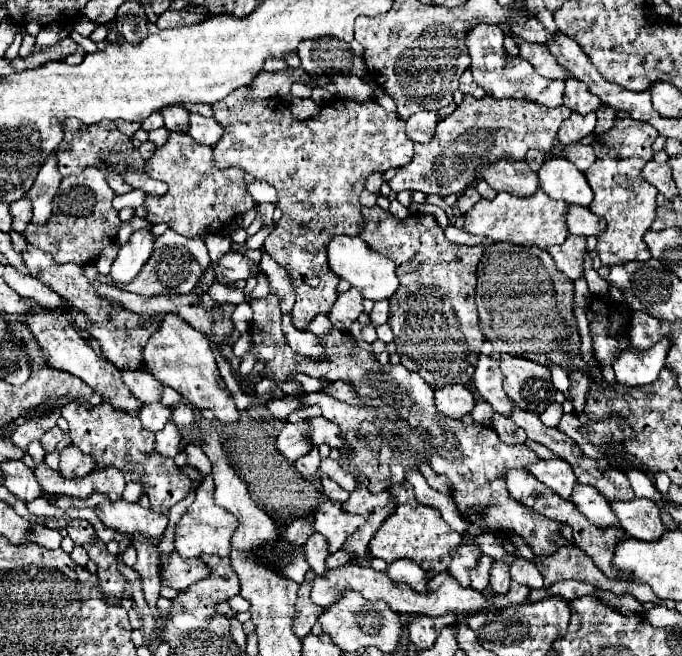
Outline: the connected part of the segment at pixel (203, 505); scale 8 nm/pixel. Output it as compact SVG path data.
M207 476L199 486L197 498L191 504L189 512L175 526L175 550L179 552L181 558L195 558L201 554L229 556L231 552L229 538L235 528L237 528L237 518L213 502L213 480L211 476Z

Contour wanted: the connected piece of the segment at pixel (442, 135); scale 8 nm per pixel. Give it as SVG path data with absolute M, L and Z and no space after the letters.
M465 96L453 114L439 120L431 142L415 144L413 160L397 170L395 178L389 182L391 190L421 190L441 198L461 194L479 180L479 168L487 166L487 162L523 160L529 150L543 150L549 154L557 142L561 122L569 114L571 110L567 106L547 108L529 100L495 100L491 96L477 100Z

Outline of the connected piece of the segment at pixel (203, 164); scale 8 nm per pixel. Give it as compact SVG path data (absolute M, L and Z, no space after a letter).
M183 132L169 134L169 140L161 148L157 148L153 152L153 156L145 162L145 172L151 174L155 180L163 180L169 186L167 194L163 194L159 198L155 198L153 194L145 196L145 208L147 208L145 220L149 224L167 224L171 230L175 230L177 234L187 236L187 238L205 240L209 234L221 234L235 220L239 220L243 212L247 212L255 206L255 200L247 192L247 186L243 180L245 172L241 168L227 168L227 170L215 168L211 164L211 146L197 144L189 134L183 134Z

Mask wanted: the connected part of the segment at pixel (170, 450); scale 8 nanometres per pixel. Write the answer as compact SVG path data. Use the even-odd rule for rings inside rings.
M169 422L163 430L159 430L155 434L155 444L157 444L157 450L165 456L175 456L179 452L179 442L181 442L181 434L177 430L177 426L173 422Z

